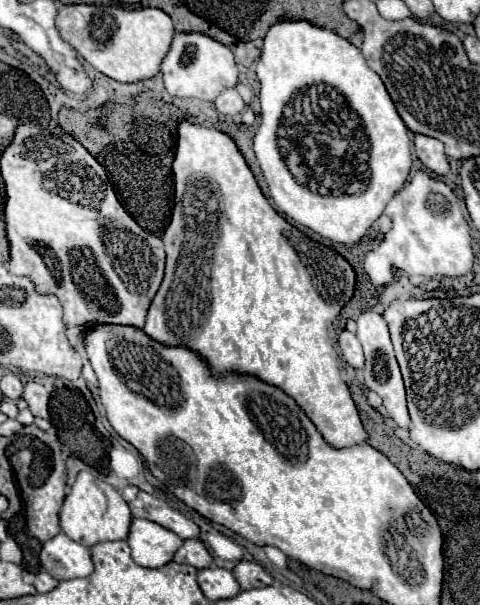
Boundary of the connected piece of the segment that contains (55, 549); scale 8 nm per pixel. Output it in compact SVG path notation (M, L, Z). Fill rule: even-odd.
M64 532L42 544L40 564L56 580L86 578L88 574L92 574L90 550L80 546L78 542L72 542Z

